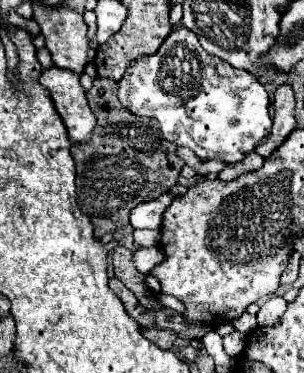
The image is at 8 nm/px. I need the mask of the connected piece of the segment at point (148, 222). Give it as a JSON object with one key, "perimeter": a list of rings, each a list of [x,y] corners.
{"perimeter":[[[163,194],[157,200],[149,200],[149,202],[143,202],[143,204],[135,206],[135,210],[131,210],[131,226],[137,228],[137,230],[159,228],[161,214],[169,206],[171,200],[173,200],[173,194]]]}

